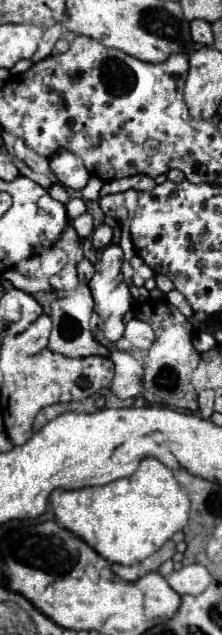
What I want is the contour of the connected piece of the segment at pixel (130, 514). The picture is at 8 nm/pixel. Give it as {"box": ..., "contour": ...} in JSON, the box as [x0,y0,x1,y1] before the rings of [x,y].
{"box":[51,459,191,565],"contour":[[[143,459],[139,469],[131,477],[117,479],[101,487],[83,487],[75,491],[57,489],[51,495],[51,503],[57,515],[57,521],[63,527],[73,531],[81,539],[85,539],[107,561],[121,563],[121,565],[133,565],[153,555],[153,551],[157,551],[165,541],[169,541],[177,531],[181,531],[187,525],[189,509],[191,509],[189,497],[183,491],[183,487],[177,483],[173,471],[157,459]]]}

